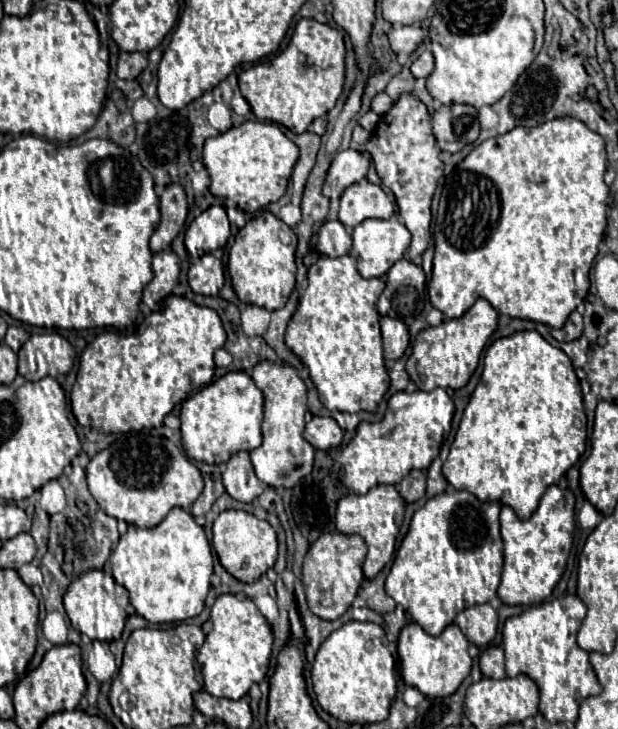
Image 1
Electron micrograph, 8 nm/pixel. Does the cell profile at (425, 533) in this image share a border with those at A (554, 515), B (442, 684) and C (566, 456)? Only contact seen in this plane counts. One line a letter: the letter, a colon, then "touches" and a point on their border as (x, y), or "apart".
A: touches (502, 550)
B: touches (428, 632)
C: touches (477, 496)

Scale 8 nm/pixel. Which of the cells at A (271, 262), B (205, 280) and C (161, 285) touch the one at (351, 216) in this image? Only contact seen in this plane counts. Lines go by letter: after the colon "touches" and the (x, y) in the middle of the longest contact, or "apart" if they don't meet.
A: apart
B: apart
C: apart

